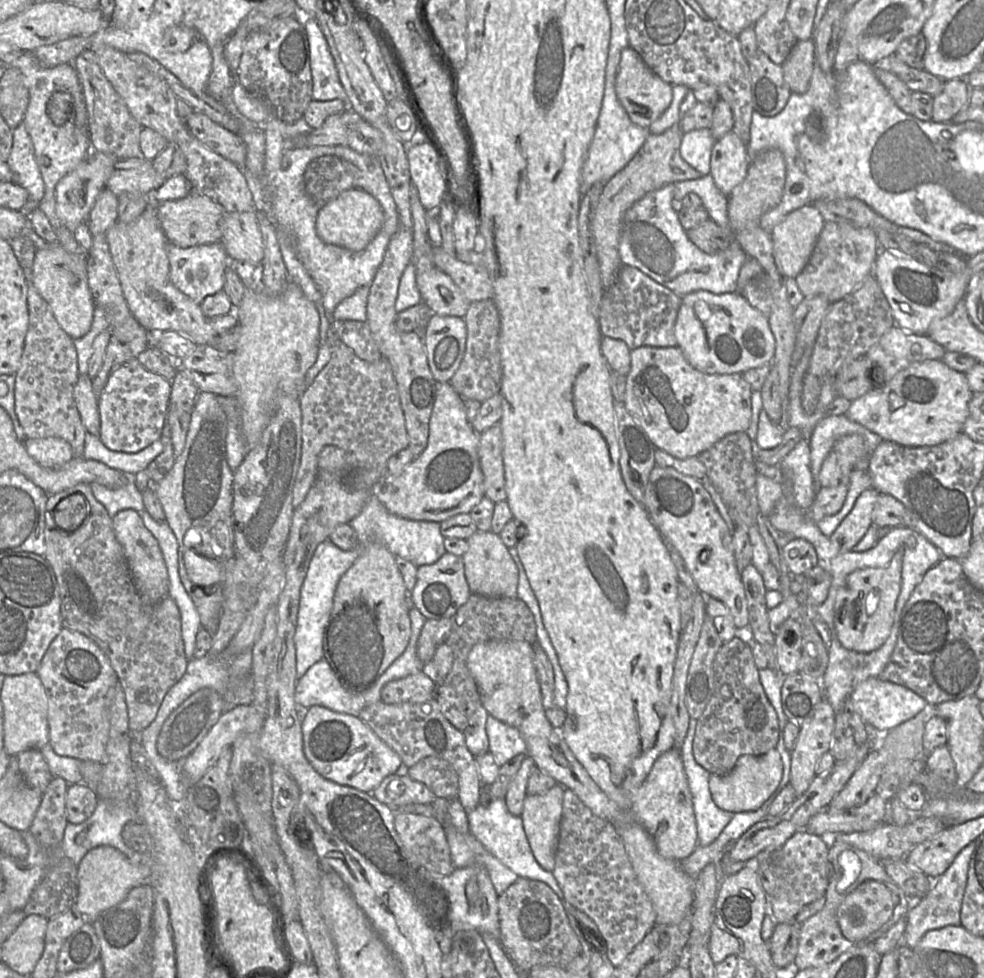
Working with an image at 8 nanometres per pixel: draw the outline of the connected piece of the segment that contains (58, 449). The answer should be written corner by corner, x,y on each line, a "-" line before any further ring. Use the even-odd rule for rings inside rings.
57,437
26,439
28,454
44,468
59,468
74,458
71,445

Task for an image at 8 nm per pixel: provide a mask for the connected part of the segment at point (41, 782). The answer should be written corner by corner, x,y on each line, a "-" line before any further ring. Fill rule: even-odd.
40,749
26,750
10,757
16,758
18,769
25,781
44,793
53,775

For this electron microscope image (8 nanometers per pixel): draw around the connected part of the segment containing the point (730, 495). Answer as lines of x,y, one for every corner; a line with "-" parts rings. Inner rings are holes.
734,432
724,436
702,452
698,458
706,468
707,477
726,505
734,527
743,528
748,533
752,546
752,564
762,574
771,561
758,528
758,516
761,512
756,487
755,451
754,442
747,432

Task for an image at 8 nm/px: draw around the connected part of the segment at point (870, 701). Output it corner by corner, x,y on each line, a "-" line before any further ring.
878,677
860,682
853,690
850,699
863,721
873,728
881,738
886,732
916,716
928,704
924,698
909,688
881,680

